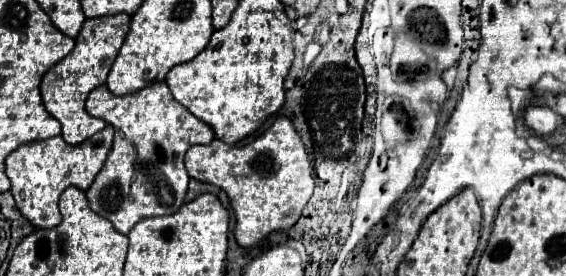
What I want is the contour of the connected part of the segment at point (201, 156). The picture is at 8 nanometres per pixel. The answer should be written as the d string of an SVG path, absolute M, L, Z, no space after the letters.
M278 117L264 135L248 145L226 145L224 141L214 139L210 145L190 147L186 153L186 171L192 179L212 183L226 191L226 195L230 197L230 205L236 213L234 235L240 247L252 247L272 231L290 229L300 219L302 209L314 191L314 167L310 165L304 143L288 117Z

